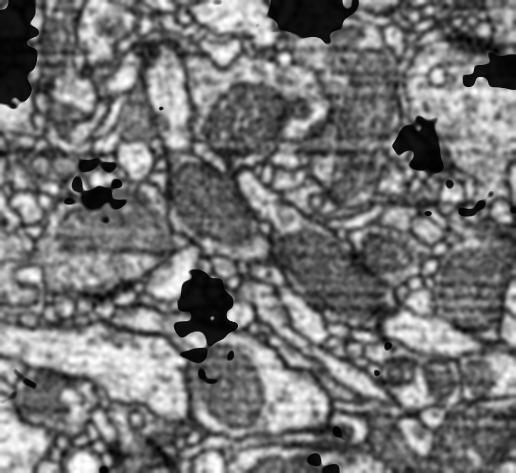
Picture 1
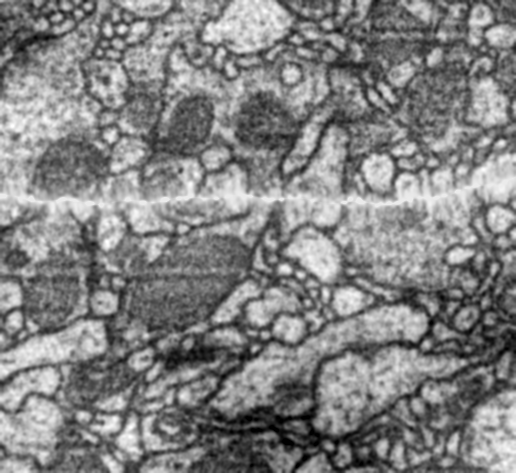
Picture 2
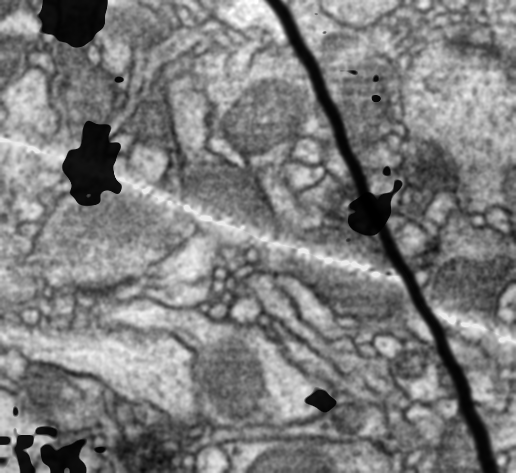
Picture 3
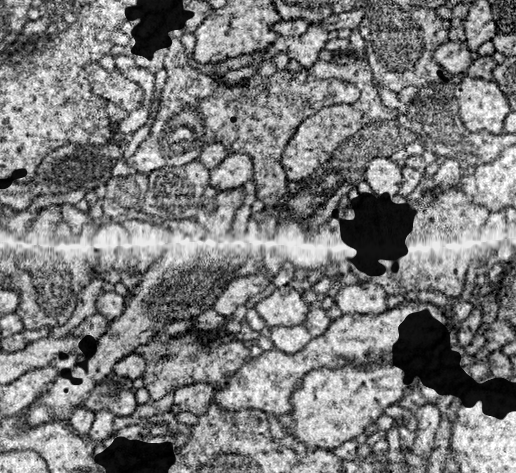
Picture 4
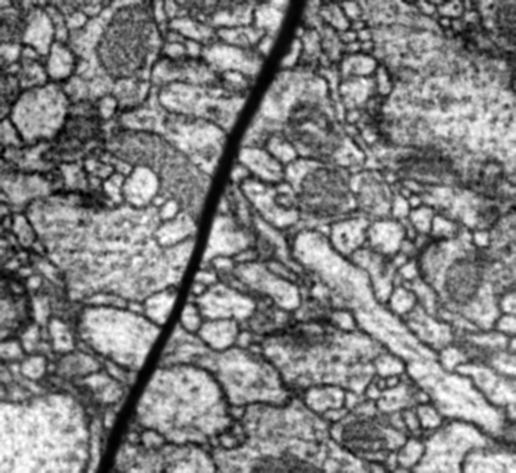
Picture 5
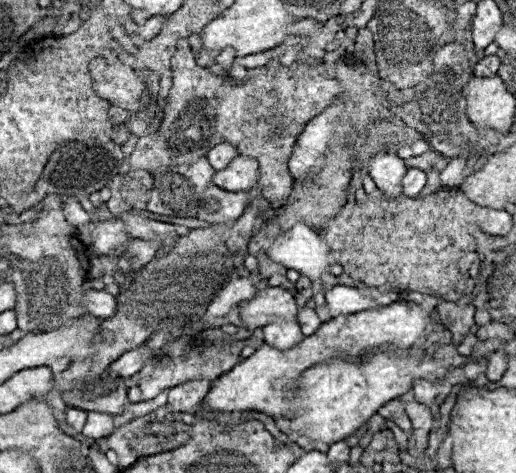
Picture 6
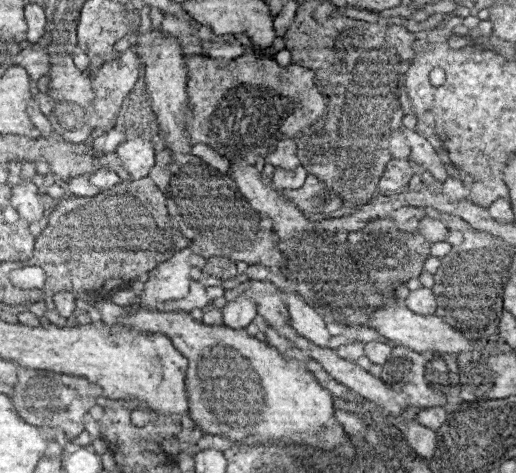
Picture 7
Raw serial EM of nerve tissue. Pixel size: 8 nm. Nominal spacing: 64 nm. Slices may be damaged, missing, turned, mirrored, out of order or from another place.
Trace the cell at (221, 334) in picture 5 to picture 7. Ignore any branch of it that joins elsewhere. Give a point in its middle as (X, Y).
(238, 313)

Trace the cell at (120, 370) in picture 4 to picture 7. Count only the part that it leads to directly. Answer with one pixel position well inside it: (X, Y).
(377, 353)

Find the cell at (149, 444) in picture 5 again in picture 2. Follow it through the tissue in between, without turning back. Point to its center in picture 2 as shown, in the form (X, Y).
(345, 457)

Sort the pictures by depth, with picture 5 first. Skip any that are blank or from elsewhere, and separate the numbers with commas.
5, 4, 6, 2, 3, 1, 7

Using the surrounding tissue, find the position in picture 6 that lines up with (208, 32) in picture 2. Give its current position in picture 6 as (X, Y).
(215, 31)

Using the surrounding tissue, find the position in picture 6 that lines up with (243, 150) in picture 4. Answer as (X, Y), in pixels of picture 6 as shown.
(250, 150)

